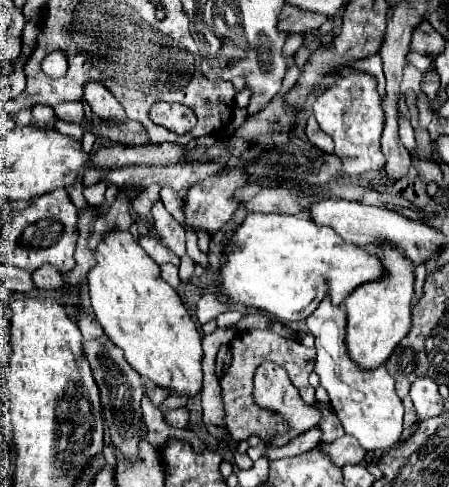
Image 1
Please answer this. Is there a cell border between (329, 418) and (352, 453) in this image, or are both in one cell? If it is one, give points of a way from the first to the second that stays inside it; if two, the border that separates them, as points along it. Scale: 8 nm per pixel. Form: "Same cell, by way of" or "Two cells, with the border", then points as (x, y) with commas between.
Two cells, with the border (321, 443), (331, 443), (337, 441), (339, 438), (341, 438), (341, 436), (344, 436), (346, 433)

